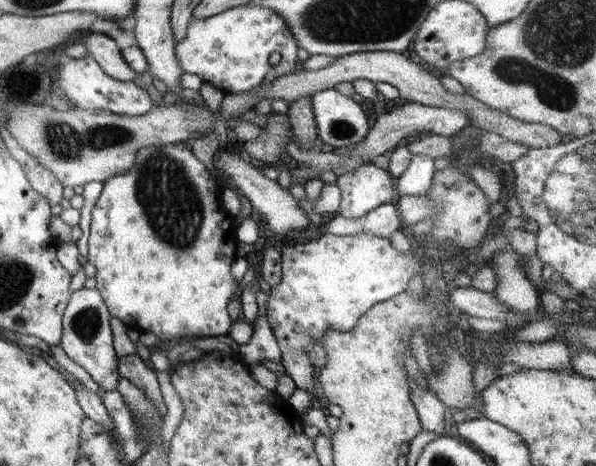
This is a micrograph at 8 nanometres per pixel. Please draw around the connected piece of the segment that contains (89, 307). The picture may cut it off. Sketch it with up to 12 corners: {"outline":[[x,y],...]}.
{"outline":[[95,287],[74,290],[58,345],[106,392],[120,378],[110,313]]}

